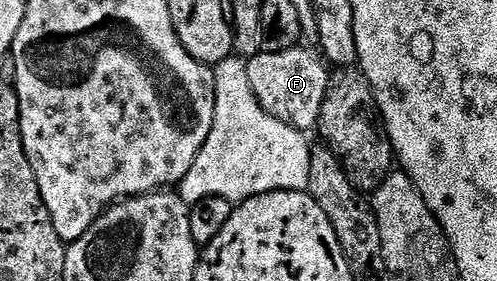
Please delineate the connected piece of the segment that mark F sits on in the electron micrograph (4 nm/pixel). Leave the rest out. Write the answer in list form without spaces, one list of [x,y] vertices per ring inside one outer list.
[[[299,45],[288,51],[260,52],[247,60],[246,70],[253,94],[272,116],[305,133],[317,126],[329,85],[330,69],[315,48]]]

